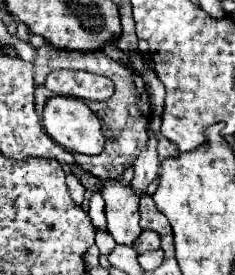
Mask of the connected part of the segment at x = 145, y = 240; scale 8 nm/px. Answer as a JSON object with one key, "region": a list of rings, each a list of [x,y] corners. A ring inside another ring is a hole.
{"region":[[[145,230],[135,244],[135,252],[143,254],[143,252],[151,252],[151,250],[159,250],[159,236],[151,230]]]}

